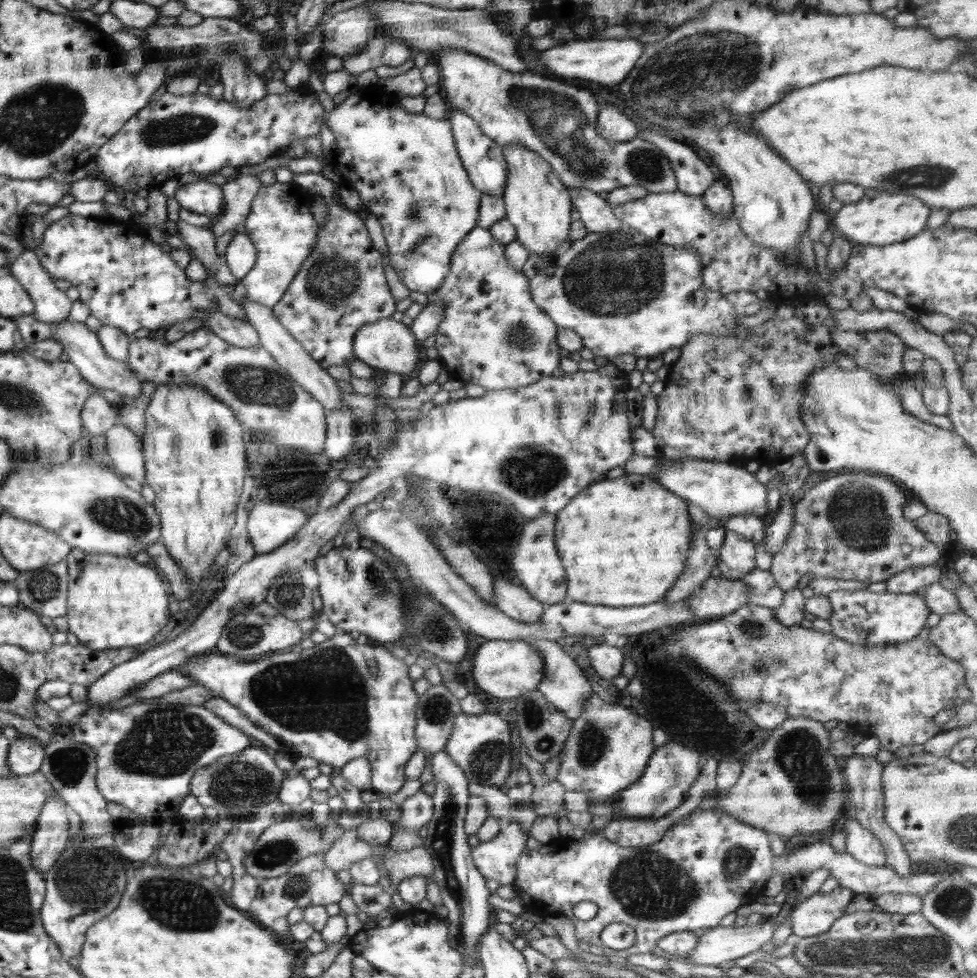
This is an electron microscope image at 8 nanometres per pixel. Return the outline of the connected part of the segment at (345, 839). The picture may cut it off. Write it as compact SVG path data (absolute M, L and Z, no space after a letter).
M356 829L342 830L339 838L332 844L332 847L325 853L324 863L334 873L340 870L349 870L360 860L372 857L374 853L372 844L359 838Z

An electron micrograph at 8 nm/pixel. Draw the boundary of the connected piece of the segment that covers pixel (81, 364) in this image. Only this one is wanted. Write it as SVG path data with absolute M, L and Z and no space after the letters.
M33 314L12 317L10 319L17 323L16 326L20 330L22 339L27 345L32 342L41 342L47 339L56 340L63 347L63 352L68 355L69 362L72 362L77 367L80 374L90 384L122 394L124 404L129 403L133 399L135 400L141 394L142 379L123 363L108 359L100 345L97 333L88 330L85 323L73 322L67 318L66 321L46 323L36 319Z

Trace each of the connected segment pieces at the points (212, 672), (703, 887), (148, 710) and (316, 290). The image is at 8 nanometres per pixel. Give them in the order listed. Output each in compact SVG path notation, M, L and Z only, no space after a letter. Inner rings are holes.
M339 631L336 635L331 634L328 636L324 642L315 644L310 648L302 649L302 652L298 653L292 652L291 650L274 651L274 656L272 656L272 654L268 656L263 655L256 660L245 661L238 657L211 651L202 655L196 655L196 657L184 661L182 665L176 667L176 670L182 672L184 676L188 676L192 682L196 682L198 685L210 690L216 697L223 697L226 702L230 702L230 704L236 706L238 710L242 710L243 714L246 715L246 718L248 718L254 726L258 726L260 730L268 732L268 734L282 741L284 751L295 758L310 756L310 758L315 758L320 763L330 764L330 766L334 768L342 768L347 762L355 758L366 758L368 764L370 764L370 768L372 768L371 789L379 792L383 798L390 798L390 794L398 792L404 782L406 782L404 767L406 767L408 759L419 749L415 738L415 712L419 695L414 691L413 681L408 676L408 667L408 664L405 664L402 659L394 657L383 645L372 642L360 645L356 643L356 635Z
M711 809L695 811L681 822L674 824L664 837L655 844L640 848L622 847L607 840L602 834L575 841L561 840L556 843L544 844L540 850L523 850L516 866L516 879L512 883L514 891L523 900L524 910L532 910L541 917L562 915L569 918L575 926L578 942L588 942L593 947L602 948L605 957L616 955L627 958L634 954L647 954L657 947L657 942L666 934L678 930L694 930L714 928L726 915L734 913L742 904L758 902L765 895L767 882L776 875L791 877L791 874L804 874L826 867L835 877L840 887L848 888L855 894L868 893L872 897L882 894L912 894L921 898L934 891L946 878L946 871L937 874L916 874L909 878L901 878L885 864L868 866L857 862L846 852L834 852L828 842L803 845L790 855L774 856L771 852L768 833L760 828L740 822L724 812ZM589 901L598 906L597 914L590 920L580 920L572 913L575 904ZM612 922L628 924L634 929L635 941L630 948L611 950L600 942L602 930Z
M160 702L135 703L120 709L90 708L80 720L69 726L72 739L86 743L96 753L96 784L98 791L110 802L117 802L136 814L137 818L160 811L177 811L189 795L189 784L196 770L218 758L242 752L252 744L252 737L242 729L216 716L203 705Z
M308 172L306 174L294 173L292 182L298 184L313 194L321 195L328 204L328 219L322 227L317 227L316 244L310 255L302 261L298 273L288 285L288 289L276 306L271 308L278 322L286 331L311 355L311 358L328 369L331 366L349 366L357 360L354 355L354 338L368 322L378 322L391 318L395 312L395 301L390 294L390 288L384 276L383 257L372 247L372 239L364 220L354 214L352 210L336 201L336 190L340 184L330 180L322 173Z

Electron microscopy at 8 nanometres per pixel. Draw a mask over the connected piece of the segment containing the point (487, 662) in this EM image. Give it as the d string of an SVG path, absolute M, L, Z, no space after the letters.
M492 639L485 641L474 653L472 674L480 689L506 700L537 690L544 678L544 668L546 665L542 653L536 647L528 645L528 641Z

